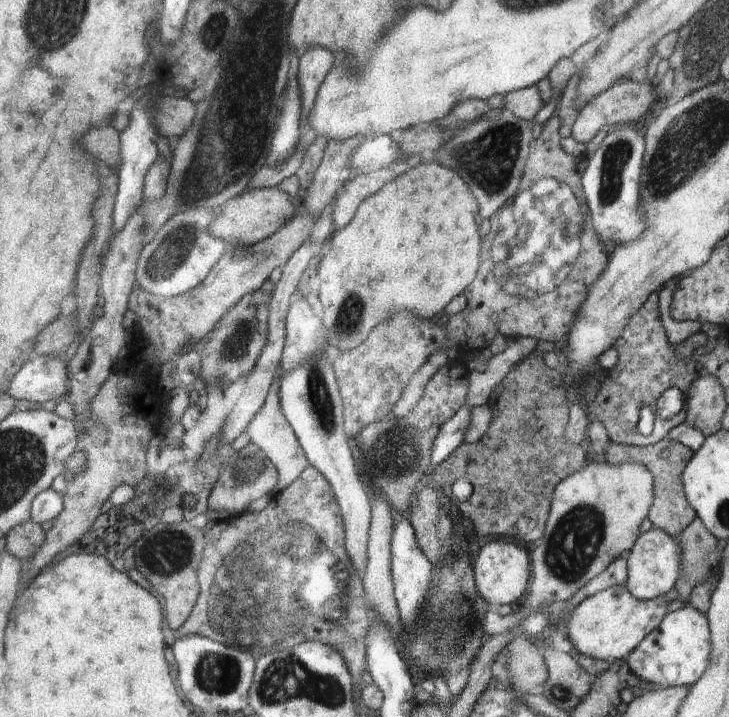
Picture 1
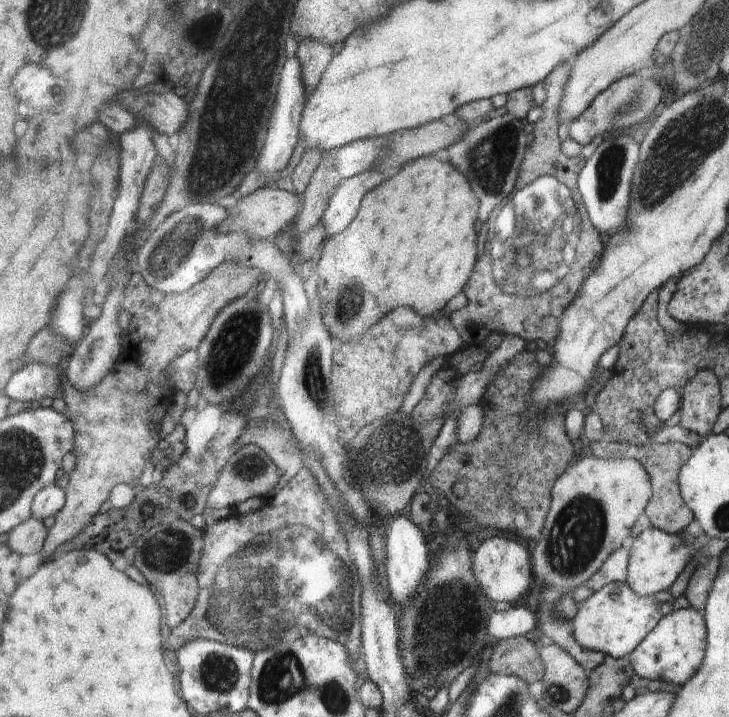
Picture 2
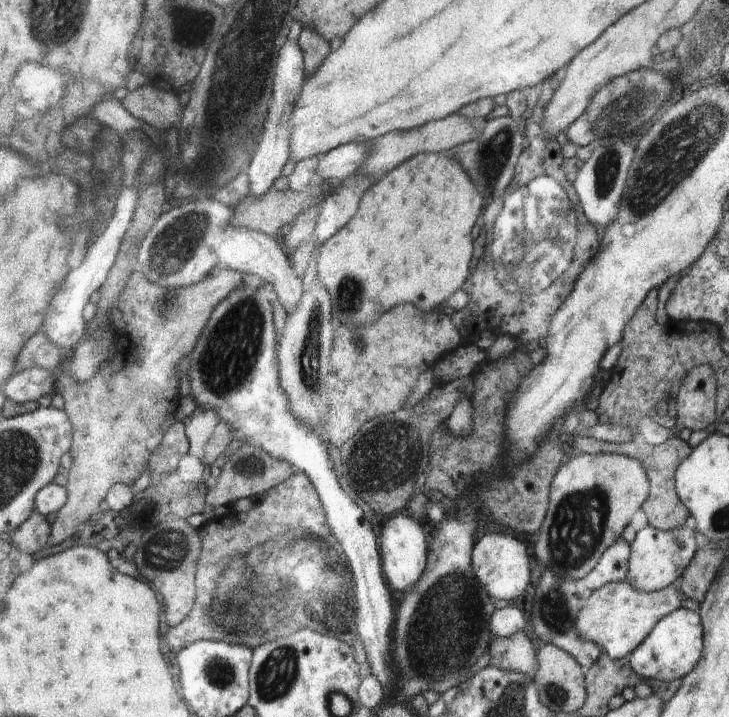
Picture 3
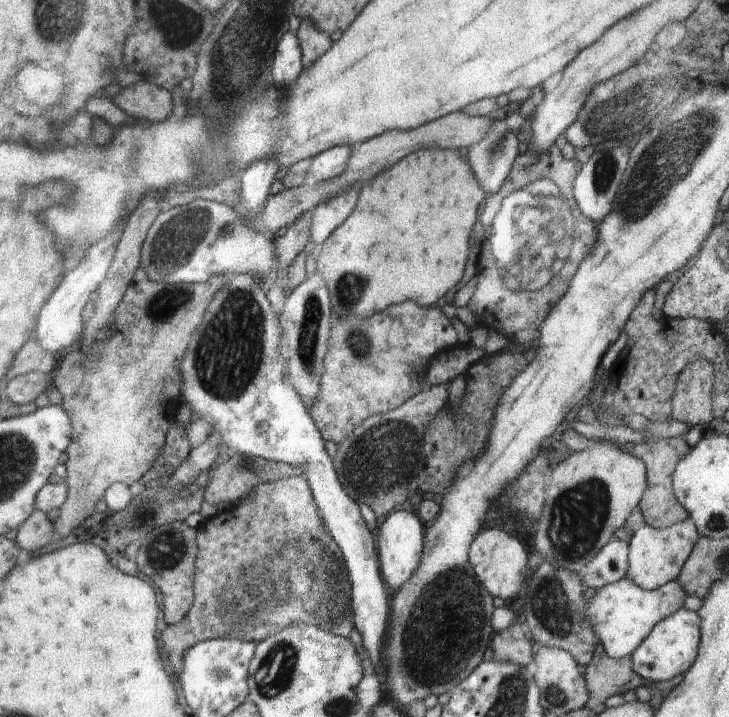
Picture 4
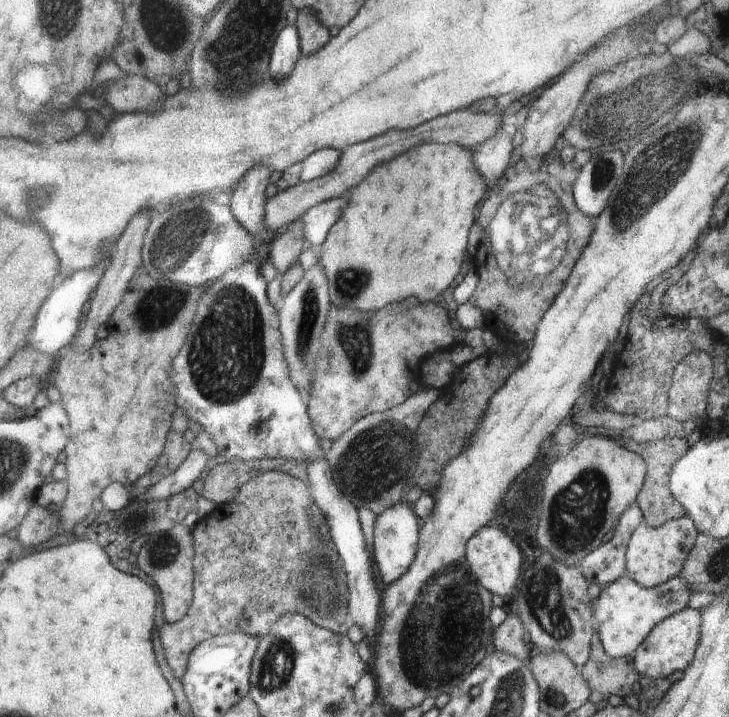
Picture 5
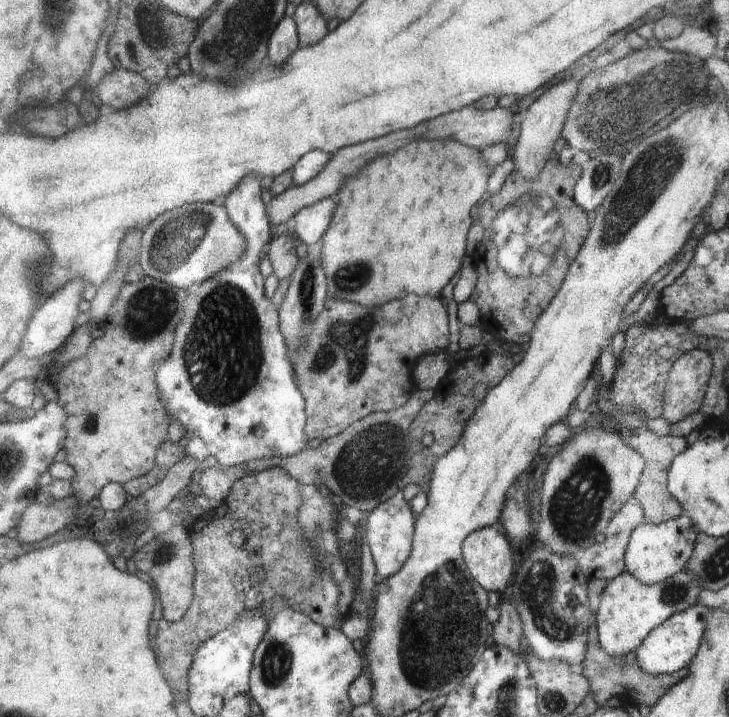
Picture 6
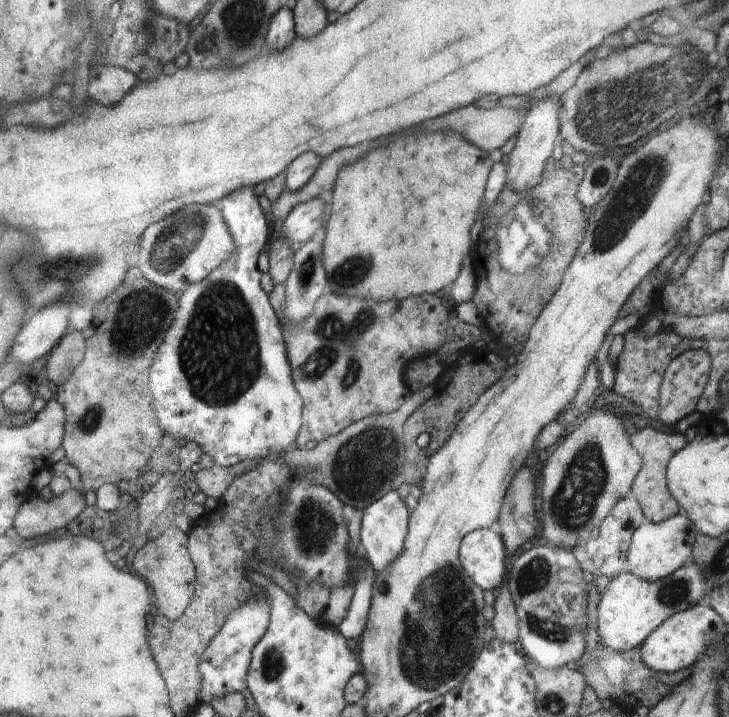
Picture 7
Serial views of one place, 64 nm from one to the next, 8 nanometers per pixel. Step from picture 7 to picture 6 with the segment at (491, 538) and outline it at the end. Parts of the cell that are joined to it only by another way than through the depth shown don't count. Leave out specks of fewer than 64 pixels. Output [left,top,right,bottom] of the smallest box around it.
[463,527,514,594]

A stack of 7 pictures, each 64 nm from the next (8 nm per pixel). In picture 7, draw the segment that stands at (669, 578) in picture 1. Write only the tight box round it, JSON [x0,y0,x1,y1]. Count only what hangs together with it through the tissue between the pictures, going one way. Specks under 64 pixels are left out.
[625,512,698,582]

